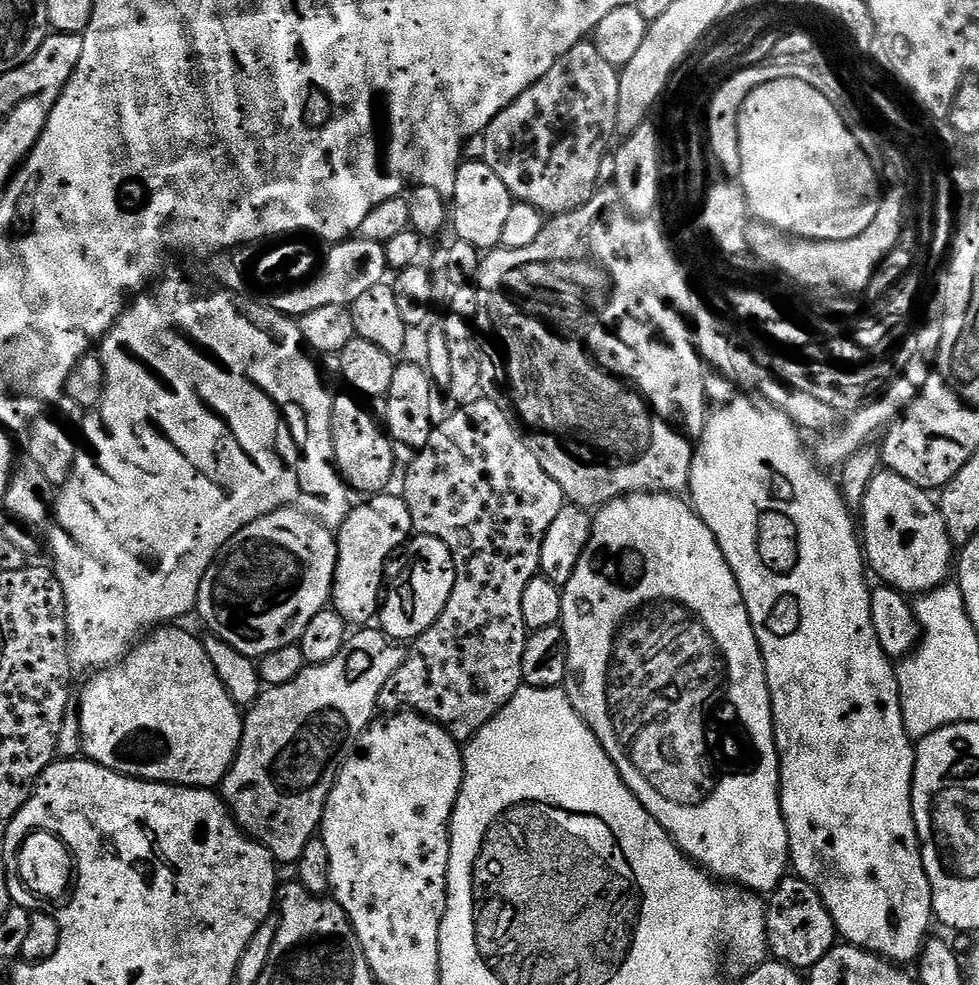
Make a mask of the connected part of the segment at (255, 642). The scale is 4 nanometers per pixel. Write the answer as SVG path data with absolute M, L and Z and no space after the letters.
M279 508L254 522L250 522L250 526L246 526L238 534L234 534L234 538L230 538L228 545L218 553L216 560L208 567L206 574L202 578L202 586L198 590L195 611L200 612L205 626L208 627L207 631L211 635L218 637L222 642L229 644L234 650L253 658L274 654L274 650L282 650L282 646L299 644L306 626L310 626L311 620L314 619L314 614L318 614L323 608L329 607L337 562L338 548L333 529L327 528L320 521L315 520L313 516L299 512L297 508Z

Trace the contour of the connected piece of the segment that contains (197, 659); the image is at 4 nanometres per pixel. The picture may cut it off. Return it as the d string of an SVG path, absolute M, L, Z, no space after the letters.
M161 626L149 631L140 643L118 664L113 664L97 671L96 676L84 688L80 696L80 746L83 755L93 760L98 766L106 766L120 776L132 776L135 780L151 780L153 784L175 784L182 788L215 789L223 781L224 776L232 768L234 758L240 749L244 733L244 716L237 704L232 701L226 686L222 686L222 678L218 678L218 670L214 670L214 662L210 662L210 654L206 654L203 639L198 635L191 636L184 626Z

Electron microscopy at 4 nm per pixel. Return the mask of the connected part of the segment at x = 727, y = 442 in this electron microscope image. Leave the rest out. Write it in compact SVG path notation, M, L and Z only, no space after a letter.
M740 394L709 415L704 431L694 444L686 492L702 522L710 526L710 534L714 534L718 542L738 582L738 590L742 590L742 602L750 614L750 622L754 626L754 634L758 638L758 646L764 659L772 699L772 725L776 735L776 749L780 755L780 805L788 831L788 855L791 867L795 875L810 886L814 886L814 890L818 890L826 910L836 924L837 933L847 943L864 948L867 952L875 952L877 956L882 956L889 962L904 966L907 965L907 960L915 961L919 957L924 941L929 935L928 927L934 924L934 913L932 887L930 878L926 878L920 853L920 839L916 833L912 813L912 775L916 765L916 750L913 737L908 735L902 718L896 668L882 650L878 634L874 630L874 618L870 614L872 593L870 583L868 584L867 578L864 577L866 557L862 551L862 540L858 535L857 521L856 524L852 521L853 513L840 497L837 481L827 480L824 477L827 475L818 467L809 449L808 452L804 449L805 437L796 424L790 422L790 418L782 414L782 410L778 410L770 403L756 400L747 400Z

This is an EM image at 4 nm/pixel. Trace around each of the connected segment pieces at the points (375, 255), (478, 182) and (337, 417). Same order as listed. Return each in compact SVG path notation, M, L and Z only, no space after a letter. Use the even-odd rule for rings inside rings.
M360 237L339 241L331 245L326 260L316 275L311 287L304 291L292 293L292 296L281 297L281 300L273 301L269 307L284 316L299 318L305 316L311 310L330 305L342 305L351 307L360 295L366 294L367 290L385 281L385 274L389 273L386 262L386 252L383 244L370 242Z
M477 158L461 163L456 169L454 186L450 190L450 228L453 228L455 239L470 242L470 246L481 250L492 250L497 247L502 238L502 230L506 223L506 218L510 215L510 206L514 203L510 190L506 190L506 185L502 183L502 178L486 166L483 159Z
M340 394L332 402L332 433L336 451L336 468L349 489L367 494L380 494L392 480L392 471L398 468L385 425L372 417L368 408L363 408L355 395Z

